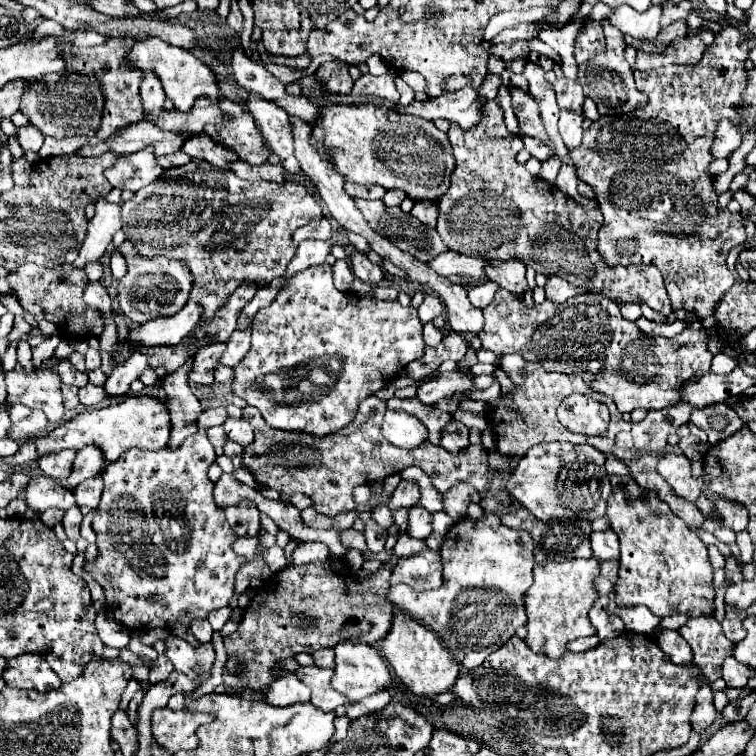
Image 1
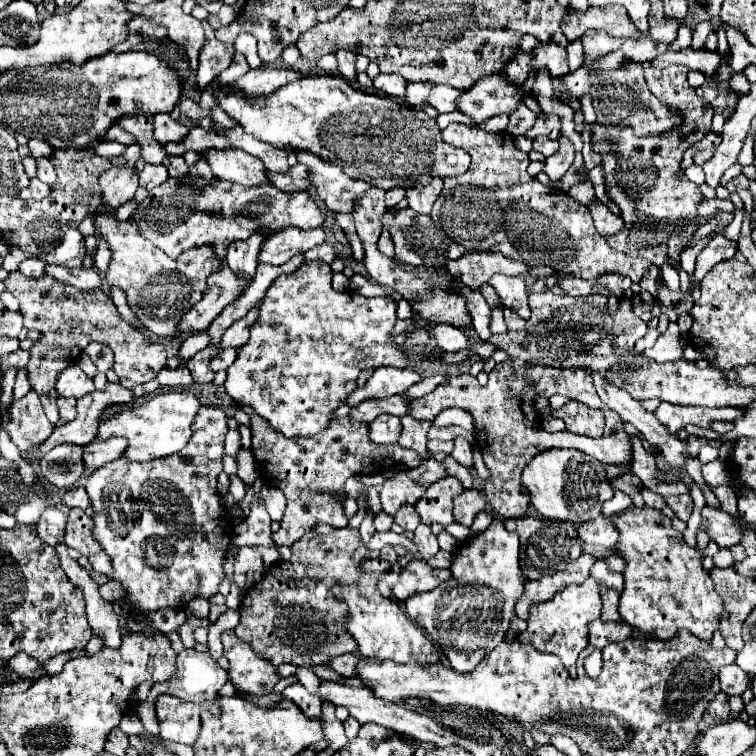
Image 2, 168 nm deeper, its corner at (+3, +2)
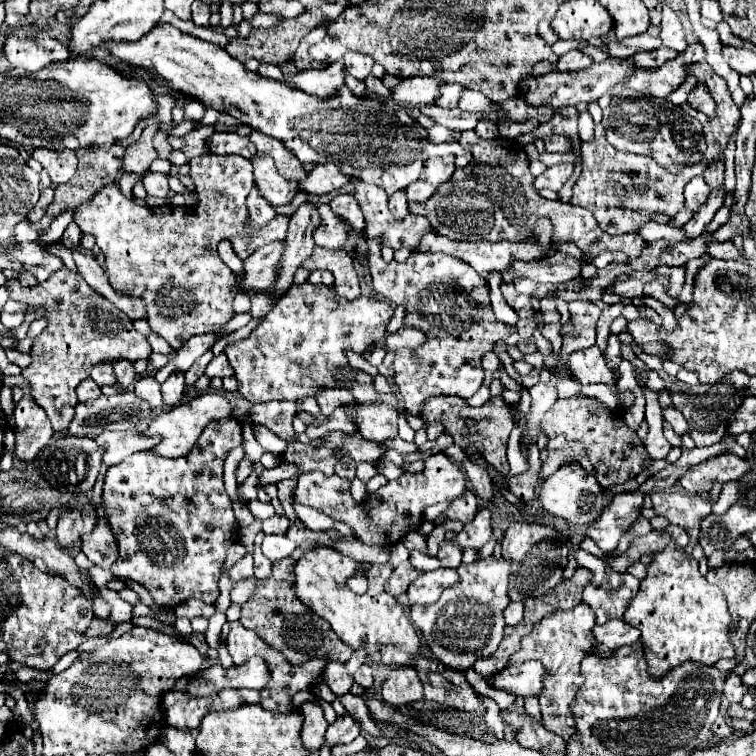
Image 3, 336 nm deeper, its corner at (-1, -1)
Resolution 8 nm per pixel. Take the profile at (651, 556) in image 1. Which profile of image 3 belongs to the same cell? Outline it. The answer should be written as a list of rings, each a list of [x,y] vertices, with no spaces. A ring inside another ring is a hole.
[[[675,542],[653,556],[653,562],[647,566],[647,578],[641,580],[641,592],[627,606],[623,620],[641,632],[653,680],[663,678],[685,662],[715,666],[721,658],[735,658],[735,648],[729,640],[731,614],[723,592],[717,586],[709,586],[699,574],[697,560],[687,556]]]

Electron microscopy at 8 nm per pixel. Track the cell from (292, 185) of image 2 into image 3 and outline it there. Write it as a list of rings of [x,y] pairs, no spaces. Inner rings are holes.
[[[317,164],[305,180],[301,180],[301,192],[305,194],[331,194],[341,190],[351,176],[345,176],[337,164]]]

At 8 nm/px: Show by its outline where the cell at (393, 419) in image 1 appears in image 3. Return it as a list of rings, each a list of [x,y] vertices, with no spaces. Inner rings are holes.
[[[355,402],[355,404],[343,404],[345,414],[355,422],[357,432],[371,440],[371,442],[383,442],[387,438],[397,436],[397,418],[399,412],[383,402]]]

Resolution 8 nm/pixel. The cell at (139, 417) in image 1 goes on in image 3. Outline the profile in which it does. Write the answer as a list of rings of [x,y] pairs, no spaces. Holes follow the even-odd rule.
[[[209,392],[209,394],[201,394],[201,396],[195,396],[191,400],[185,400],[181,402],[179,406],[175,406],[173,410],[161,414],[159,418],[153,420],[153,424],[143,432],[147,436],[163,436],[163,440],[159,442],[159,446],[155,446],[151,452],[153,454],[159,454],[163,458],[181,458],[181,456],[187,456],[195,442],[199,440],[201,432],[205,430],[207,424],[211,422],[217,422],[221,418],[231,418],[233,416],[233,406],[229,404],[229,400],[221,394],[215,394],[215,392]]]

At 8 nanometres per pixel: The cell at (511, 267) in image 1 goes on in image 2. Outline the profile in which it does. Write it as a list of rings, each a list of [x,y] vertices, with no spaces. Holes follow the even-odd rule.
[[[495,275],[489,283],[495,287],[495,291],[499,293],[505,307],[515,311],[521,319],[529,319],[531,309],[529,309],[529,303],[527,303],[525,277],[521,277],[521,275],[515,275],[515,277]]]

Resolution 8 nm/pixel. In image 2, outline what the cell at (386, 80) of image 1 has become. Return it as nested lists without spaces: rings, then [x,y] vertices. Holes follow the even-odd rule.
[[[379,73],[375,79],[373,79],[373,87],[379,89],[381,93],[389,95],[389,97],[405,97],[405,85],[407,81],[399,75],[383,75]]]

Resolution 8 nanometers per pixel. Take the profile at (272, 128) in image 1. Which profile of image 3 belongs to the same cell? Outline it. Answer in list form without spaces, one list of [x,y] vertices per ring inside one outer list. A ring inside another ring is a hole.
[[[355,180],[357,184],[357,192],[355,192],[355,198],[365,214],[365,234],[369,238],[377,238],[381,242],[381,246],[389,246],[393,250],[399,250],[399,248],[409,248],[411,252],[419,246],[419,240],[425,232],[431,230],[431,224],[427,222],[427,218],[423,216],[415,216],[415,214],[409,214],[405,216],[405,220],[397,220],[391,216],[389,208],[387,208],[387,194],[383,188],[379,186],[371,186],[371,184],[365,184],[361,180]]]

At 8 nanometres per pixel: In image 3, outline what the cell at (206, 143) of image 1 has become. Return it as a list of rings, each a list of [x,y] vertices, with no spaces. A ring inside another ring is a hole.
[[[257,154],[253,158],[255,166],[255,186],[259,188],[259,194],[267,198],[273,206],[283,206],[293,200],[293,196],[299,192],[299,182],[283,178],[277,170],[275,164],[271,162],[271,156]]]

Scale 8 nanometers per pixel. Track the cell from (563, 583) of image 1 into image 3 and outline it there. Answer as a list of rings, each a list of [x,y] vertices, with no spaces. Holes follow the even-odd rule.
[[[579,604],[573,610],[555,612],[543,618],[541,622],[537,622],[533,632],[521,640],[521,650],[509,658],[509,664],[529,662],[529,660],[539,660],[543,664],[545,668],[543,690],[537,696],[541,704],[543,726],[563,736],[563,740],[569,740],[575,734],[575,720],[573,720],[573,712],[569,710],[569,704],[575,700],[575,694],[583,684],[583,678],[579,674],[581,660],[595,648],[595,638],[591,632],[593,626],[595,626],[595,614],[587,610],[587,604]]]

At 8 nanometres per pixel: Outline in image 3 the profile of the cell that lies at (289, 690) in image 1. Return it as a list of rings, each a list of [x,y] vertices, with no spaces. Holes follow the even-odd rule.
[[[305,702],[301,706],[303,714],[303,728],[301,728],[301,738],[303,746],[307,750],[319,750],[325,744],[325,732],[327,732],[327,720],[323,718],[323,710],[319,704]]]

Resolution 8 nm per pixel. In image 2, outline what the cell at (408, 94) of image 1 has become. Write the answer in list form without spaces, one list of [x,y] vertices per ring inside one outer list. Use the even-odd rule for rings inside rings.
[[[409,83],[407,85],[407,105],[409,107],[417,107],[423,101],[427,101],[431,85],[429,83]]]

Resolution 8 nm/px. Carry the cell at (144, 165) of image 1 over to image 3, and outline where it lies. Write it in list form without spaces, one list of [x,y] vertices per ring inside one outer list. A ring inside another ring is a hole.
[[[147,172],[143,178],[145,190],[149,196],[167,196],[169,194],[169,184],[167,184],[167,176],[165,174],[151,174]]]

